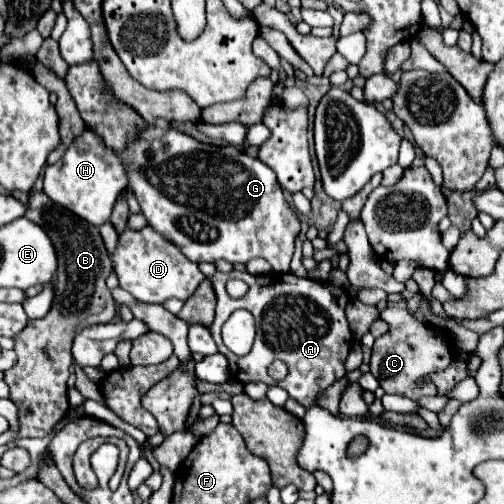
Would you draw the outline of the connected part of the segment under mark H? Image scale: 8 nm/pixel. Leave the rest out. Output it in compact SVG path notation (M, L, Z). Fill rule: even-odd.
M86 130L68 148L60 162L44 170L44 194L52 202L72 210L76 216L84 218L86 222L92 222L94 226L100 226L110 218L114 202L126 186L128 170L124 166L124 160L114 150L106 148L100 136L96 136L92 130Z

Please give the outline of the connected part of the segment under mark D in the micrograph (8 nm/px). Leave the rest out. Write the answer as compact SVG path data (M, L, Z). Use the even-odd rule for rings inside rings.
M144 226L142 230L126 228L118 238L118 246L112 254L112 260L114 272L120 280L120 288L124 288L142 302L152 304L162 304L170 298L186 302L196 292L200 282L206 278L200 272L198 264L190 262L172 242L162 238L152 226Z

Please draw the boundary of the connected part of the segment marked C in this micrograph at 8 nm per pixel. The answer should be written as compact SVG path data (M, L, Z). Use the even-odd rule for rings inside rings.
M398 306L386 308L386 310L382 310L380 318L384 322L388 322L390 330L384 336L376 338L376 342L374 342L370 372L380 382L384 392L406 396L412 400L420 400L424 396L436 396L434 384L430 384L430 382L418 384L418 380L432 372L442 372L444 368L448 368L454 362L452 338L444 330L420 322L406 308L398 308Z

